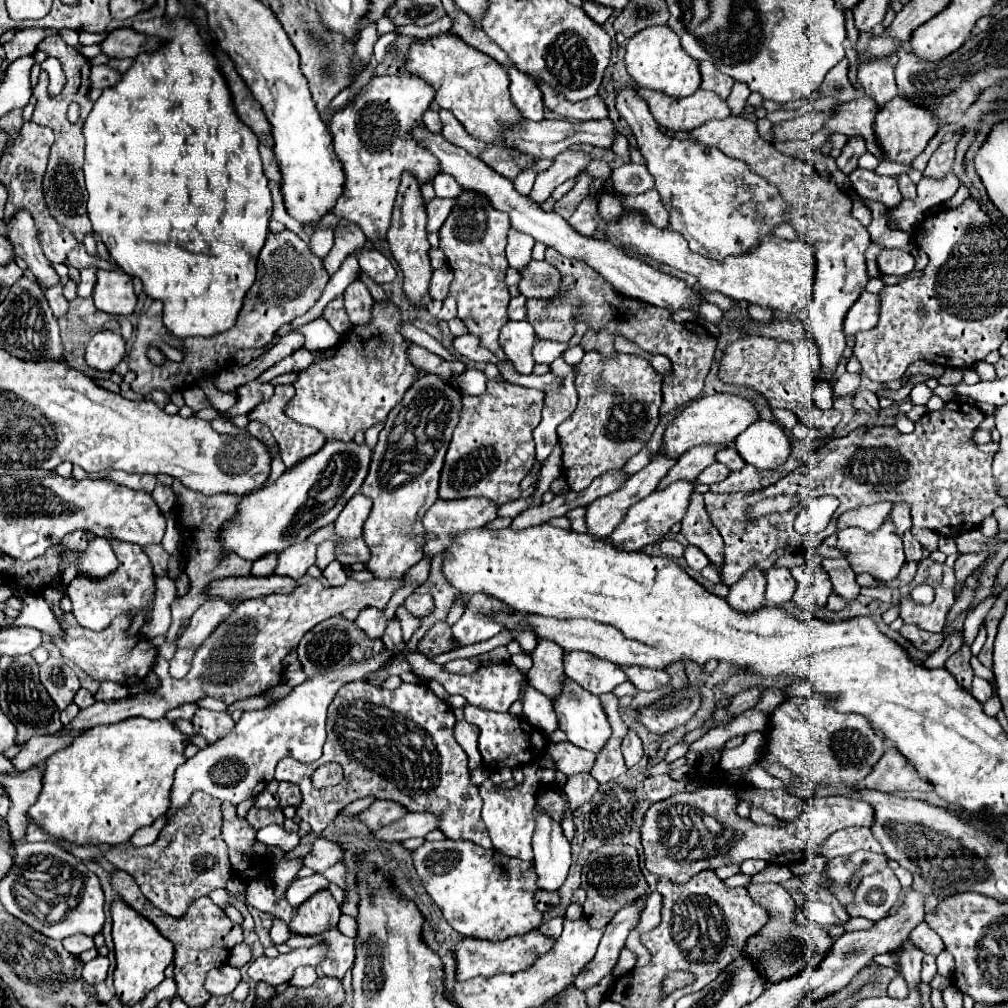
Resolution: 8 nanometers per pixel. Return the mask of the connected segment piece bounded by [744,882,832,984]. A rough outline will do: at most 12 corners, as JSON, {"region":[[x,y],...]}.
{"region":[[780,884],[750,886],[770,920],[746,942],[770,984],[812,968],[830,952],[816,924],[794,922]]}

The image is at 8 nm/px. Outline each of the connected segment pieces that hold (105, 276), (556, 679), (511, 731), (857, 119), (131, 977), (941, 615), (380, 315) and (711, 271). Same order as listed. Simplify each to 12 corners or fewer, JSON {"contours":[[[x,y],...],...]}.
{"contours":[[[98,270],[92,298],[108,314],[136,308],[122,270]],[[540,640],[530,656],[528,684],[558,700],[566,680],[562,650]],[[464,706],[484,766],[530,764],[548,744],[524,718]],[[870,96],[840,104],[832,132],[864,138],[868,152],[884,160],[874,134],[878,104]],[[122,898],[110,904],[114,988],[132,1006],[164,980],[170,940]],[[936,586],[928,606],[912,602],[908,592],[898,600],[904,624],[942,632],[952,588]],[[374,304],[284,414],[326,438],[384,422],[420,374],[400,310]],[[636,212],[602,222],[614,244],[696,276],[706,290],[808,312],[812,244],[770,234],[716,262]]]}

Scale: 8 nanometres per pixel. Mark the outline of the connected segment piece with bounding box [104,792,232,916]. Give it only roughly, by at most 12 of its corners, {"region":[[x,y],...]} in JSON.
{"region":[[194,792],[154,844],[104,852],[164,914],[232,878],[220,800]]}

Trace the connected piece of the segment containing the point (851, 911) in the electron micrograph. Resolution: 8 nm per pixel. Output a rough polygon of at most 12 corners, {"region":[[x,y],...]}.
{"region":[[892,868],[864,876],[844,910],[872,922],[896,904],[900,882]]}

